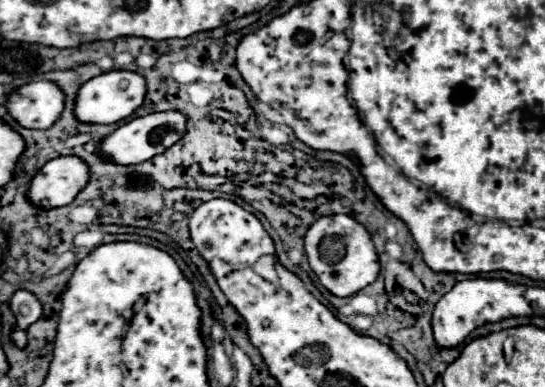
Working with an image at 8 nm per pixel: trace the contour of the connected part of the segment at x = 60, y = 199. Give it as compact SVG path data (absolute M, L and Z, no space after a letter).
M59 156L49 160L31 180L29 200L39 208L67 206L87 186L89 166L79 156Z

